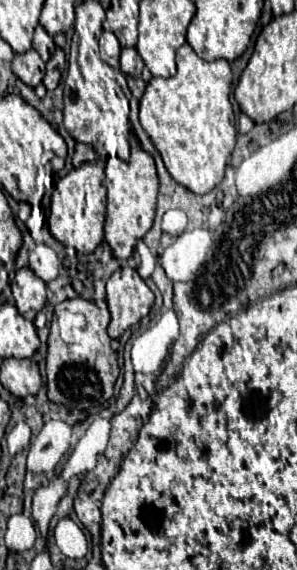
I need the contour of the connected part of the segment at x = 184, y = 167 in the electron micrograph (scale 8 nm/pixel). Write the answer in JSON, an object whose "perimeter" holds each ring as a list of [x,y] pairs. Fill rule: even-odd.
{"perimeter":[[[189,44],[177,50],[177,74],[173,78],[153,78],[139,102],[139,121],[149,134],[153,146],[163,158],[163,164],[171,178],[195,194],[207,194],[221,184],[227,160],[235,148],[235,116],[229,100],[233,74],[227,60],[205,62]]]}

